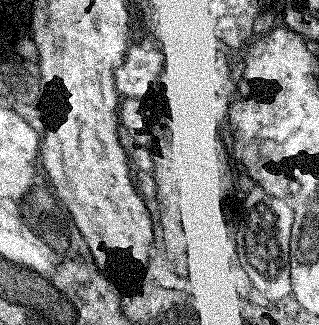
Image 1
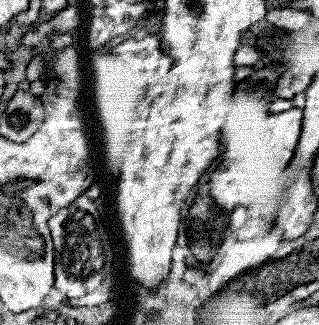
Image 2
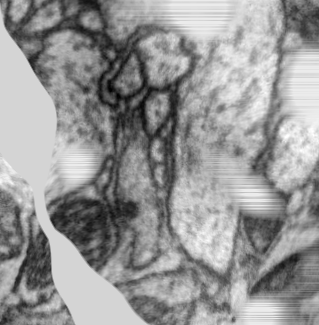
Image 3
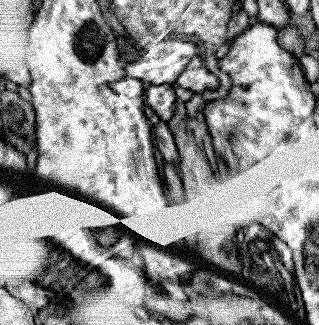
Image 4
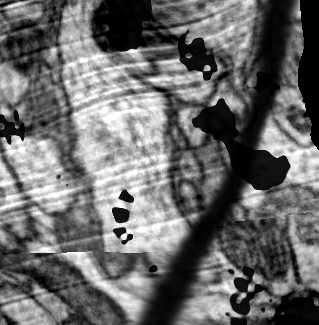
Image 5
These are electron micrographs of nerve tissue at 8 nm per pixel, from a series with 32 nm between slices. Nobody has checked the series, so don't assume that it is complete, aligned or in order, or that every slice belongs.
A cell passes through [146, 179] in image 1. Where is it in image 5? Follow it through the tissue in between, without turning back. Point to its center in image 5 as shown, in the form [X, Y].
[187, 191]

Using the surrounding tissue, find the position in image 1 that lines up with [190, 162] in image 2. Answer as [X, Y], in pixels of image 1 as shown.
[60, 159]

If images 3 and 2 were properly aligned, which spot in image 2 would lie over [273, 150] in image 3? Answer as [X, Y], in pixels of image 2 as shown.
[220, 163]

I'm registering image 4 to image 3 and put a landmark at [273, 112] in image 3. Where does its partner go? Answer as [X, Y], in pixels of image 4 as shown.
[33, 143]

